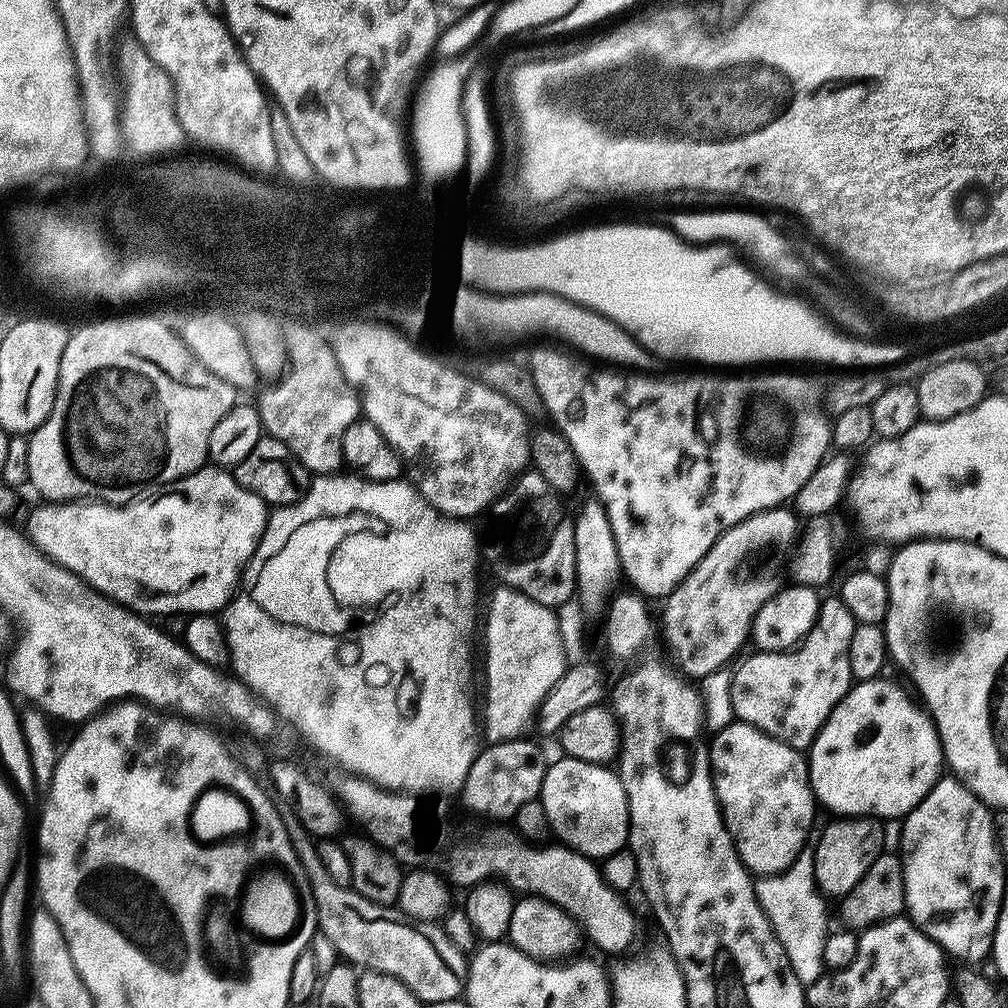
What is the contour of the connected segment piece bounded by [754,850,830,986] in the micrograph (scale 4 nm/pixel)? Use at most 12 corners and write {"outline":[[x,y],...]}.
{"outline":[[814,855],[755,881],[792,973],[825,975],[830,933]]}

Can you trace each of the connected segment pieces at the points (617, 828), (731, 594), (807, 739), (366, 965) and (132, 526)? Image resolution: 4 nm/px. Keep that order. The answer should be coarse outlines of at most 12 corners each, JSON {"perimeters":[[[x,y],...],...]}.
{"perimeters":[[[572,756],[538,797],[567,847],[603,858],[628,844],[619,775]],[[791,507],[727,528],[663,601],[685,677],[746,644],[802,536]],[[820,601],[799,645],[732,673],[737,721],[797,750],[854,681],[857,623]],[[295,811],[282,826],[304,867],[318,932],[361,969],[398,978],[425,1005],[468,978],[392,906],[334,882]],[[202,467],[27,535],[109,600],[219,613],[269,509]]]}

